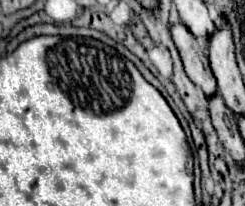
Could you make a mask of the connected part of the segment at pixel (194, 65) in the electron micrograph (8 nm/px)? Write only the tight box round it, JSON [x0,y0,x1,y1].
[171,24,217,98]

